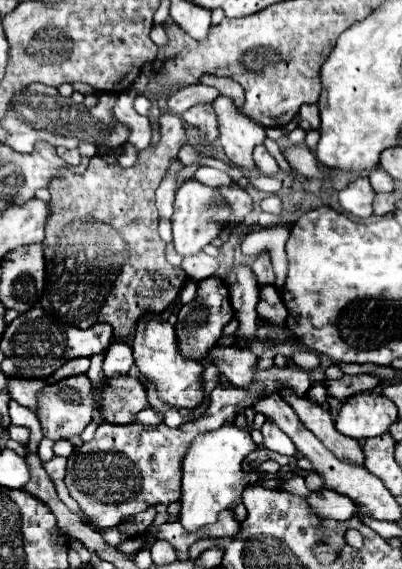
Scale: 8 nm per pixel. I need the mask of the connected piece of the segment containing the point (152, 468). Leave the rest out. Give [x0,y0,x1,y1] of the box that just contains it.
[65,388,253,528]

